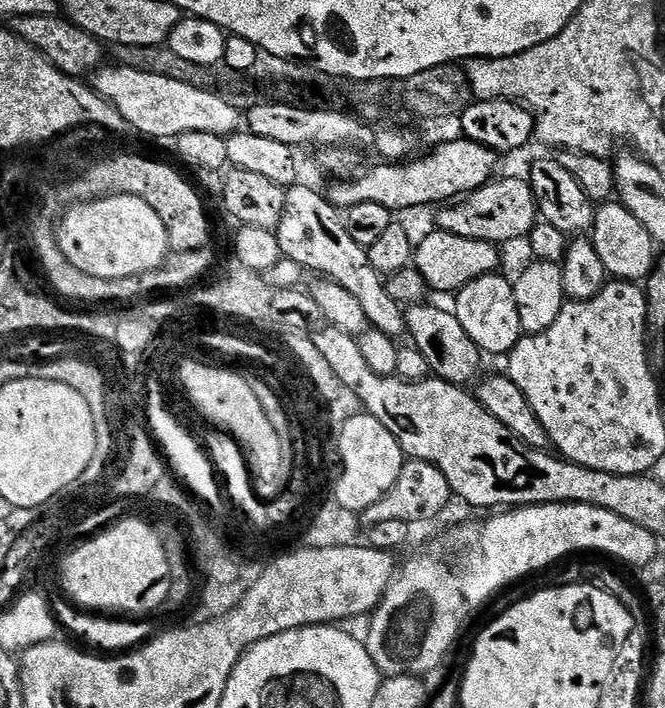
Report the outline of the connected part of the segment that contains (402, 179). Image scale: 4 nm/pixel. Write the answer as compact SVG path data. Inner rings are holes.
M448 140L438 145L429 156L418 156L403 162L380 162L377 168L345 184L330 185L326 188L329 202L338 210L347 210L362 202L378 202L378 206L386 206L394 214L400 214L407 208L424 208L427 204L440 206L455 201L467 193L478 191L497 175L497 153L473 140Z

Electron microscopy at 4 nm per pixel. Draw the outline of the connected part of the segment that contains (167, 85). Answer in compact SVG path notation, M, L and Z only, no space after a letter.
M101 67L91 77L90 84L101 98L109 100L116 107L129 129L137 128L144 136L171 141L190 131L205 131L206 134L227 138L241 127L242 112L230 101L223 100L225 97L219 91L195 89L171 78L128 67L113 67Z

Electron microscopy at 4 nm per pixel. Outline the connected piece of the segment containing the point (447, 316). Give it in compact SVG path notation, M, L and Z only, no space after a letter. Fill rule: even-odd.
M425 302L411 305L406 315L407 335L412 336L411 343L420 349L422 358L426 358L433 377L447 380L449 384L468 386L481 375L482 353L470 334L462 330L462 322L458 322L455 311L448 309L447 312L444 308L435 308L431 302Z

